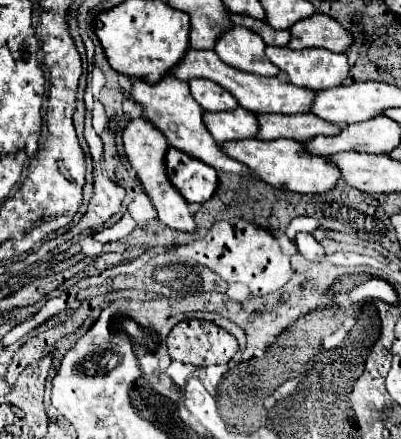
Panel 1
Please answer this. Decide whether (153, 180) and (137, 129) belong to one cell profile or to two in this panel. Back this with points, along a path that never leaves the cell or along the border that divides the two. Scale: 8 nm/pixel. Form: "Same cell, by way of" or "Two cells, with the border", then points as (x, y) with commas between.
Same cell, by way of (144, 154)

